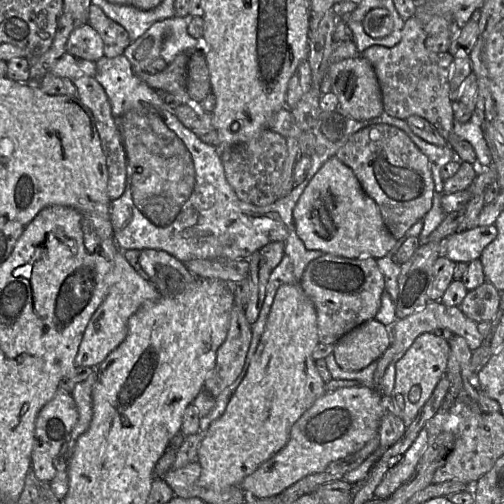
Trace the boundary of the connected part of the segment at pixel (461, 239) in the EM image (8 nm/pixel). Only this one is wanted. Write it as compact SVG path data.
M495 225L479 226L456 232L440 242L441 253L455 263L479 259L484 248L497 236Z

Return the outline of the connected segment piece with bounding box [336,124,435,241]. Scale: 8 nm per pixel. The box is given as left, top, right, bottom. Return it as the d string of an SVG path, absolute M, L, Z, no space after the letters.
M388 124L365 127L350 136L348 141L338 149L336 157L352 169L364 192L376 202L385 226L397 241L432 208L435 184L429 159L399 128Z

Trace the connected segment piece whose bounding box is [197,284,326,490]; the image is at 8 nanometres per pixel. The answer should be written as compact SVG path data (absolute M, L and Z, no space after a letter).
M299 284L281 285L245 377L233 393L225 412L203 432L197 460L201 466L199 484L202 487L220 490L228 486L240 486L246 476L284 448L293 424L326 393L325 382L313 358L313 351L319 343L317 313L313 302Z

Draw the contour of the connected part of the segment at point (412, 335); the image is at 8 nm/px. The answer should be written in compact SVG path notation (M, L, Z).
M430 301L423 308L413 314L397 319L395 323L389 327L392 336L392 346L394 348L394 357L390 362L387 370L380 382L378 391L386 399L391 396L395 384L395 365L396 362L406 353L413 344L415 339L428 332L433 332L436 329L449 329L454 335L463 337L471 351L476 350L483 342L484 337L479 333L476 322L469 319L457 306L445 306L440 301Z

